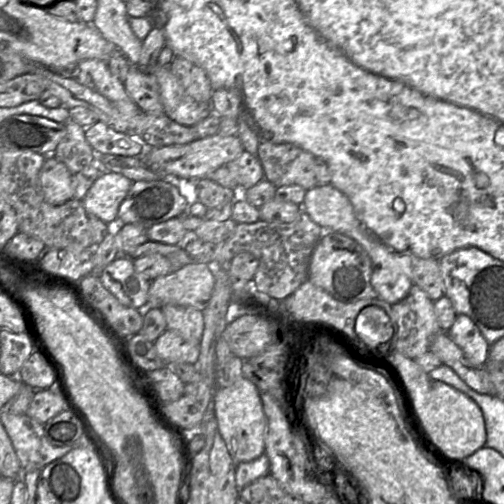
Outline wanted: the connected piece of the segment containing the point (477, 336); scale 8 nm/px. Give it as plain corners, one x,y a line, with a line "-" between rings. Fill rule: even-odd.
464,314
457,315
446,333
463,351
471,366
485,366
490,345
470,317

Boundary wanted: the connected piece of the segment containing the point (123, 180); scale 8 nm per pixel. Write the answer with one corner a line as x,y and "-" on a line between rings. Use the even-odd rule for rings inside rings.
118,172
102,174
83,199
88,215
95,215
109,225
118,226
118,211
132,183
132,180

